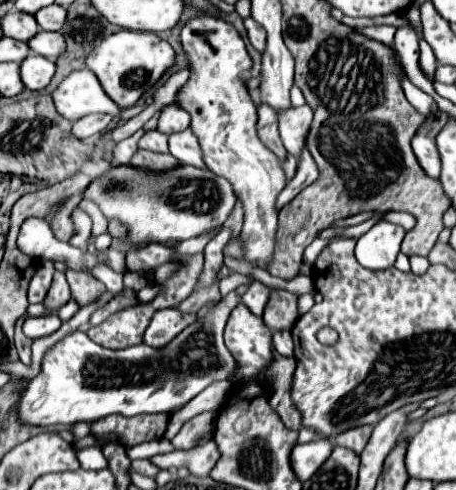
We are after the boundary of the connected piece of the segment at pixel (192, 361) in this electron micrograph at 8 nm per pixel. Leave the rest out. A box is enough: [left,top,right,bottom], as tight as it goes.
[19,291,241,427]

